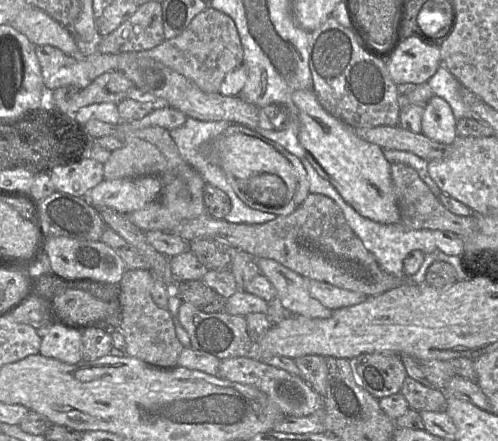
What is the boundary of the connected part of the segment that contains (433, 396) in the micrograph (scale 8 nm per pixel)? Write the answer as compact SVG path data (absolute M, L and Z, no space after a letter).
M409 376L405 379L400 393L411 409L446 412L447 396L443 391L427 387Z

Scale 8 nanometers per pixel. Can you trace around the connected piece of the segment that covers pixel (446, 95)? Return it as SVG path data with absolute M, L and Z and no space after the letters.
M443 64L426 83L432 89L434 96L444 99L450 105L457 121L461 118L471 118L471 112L465 107L461 97L463 85Z

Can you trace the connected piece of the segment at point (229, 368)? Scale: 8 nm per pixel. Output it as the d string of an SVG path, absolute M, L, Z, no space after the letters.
M250 357L222 359L219 374L220 377L230 381L255 386L264 392L286 416L304 417L324 409L324 397L315 392L300 376Z

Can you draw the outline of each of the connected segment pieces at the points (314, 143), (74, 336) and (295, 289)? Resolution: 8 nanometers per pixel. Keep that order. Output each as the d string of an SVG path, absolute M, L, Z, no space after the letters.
M313 89L295 91L292 102L299 113L299 142L319 175L329 181L361 216L381 224L399 223L401 215L391 178L391 163L386 160L383 149L361 139L354 127L329 114Z
M54 320L42 337L39 353L67 364L82 360L82 332Z
M254 258L260 273L276 289L278 303L287 312L309 318L326 319L331 317L333 311L311 296L305 277L275 260Z

